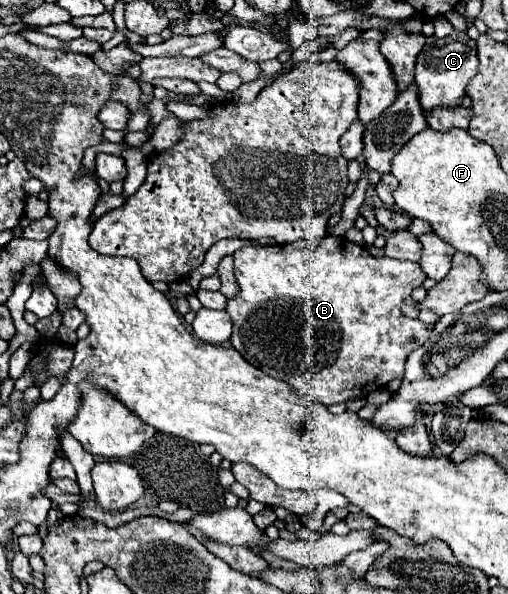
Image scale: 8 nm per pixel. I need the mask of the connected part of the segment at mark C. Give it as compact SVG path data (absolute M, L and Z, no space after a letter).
M462 36L462 38L442 38L434 40L432 44L426 44L416 60L416 84L420 90L420 102L424 110L446 106L454 108L462 102L466 94L466 86L476 76L480 66L478 52L476 52L476 40Z

